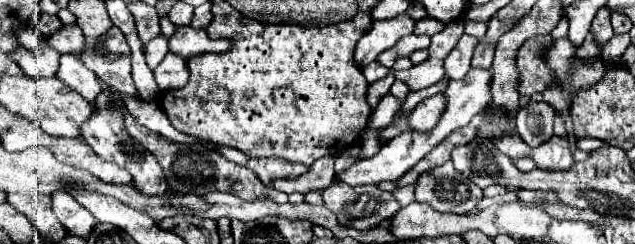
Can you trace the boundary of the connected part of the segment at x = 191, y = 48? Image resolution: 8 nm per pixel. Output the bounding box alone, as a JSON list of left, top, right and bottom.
[168,26,230,58]

